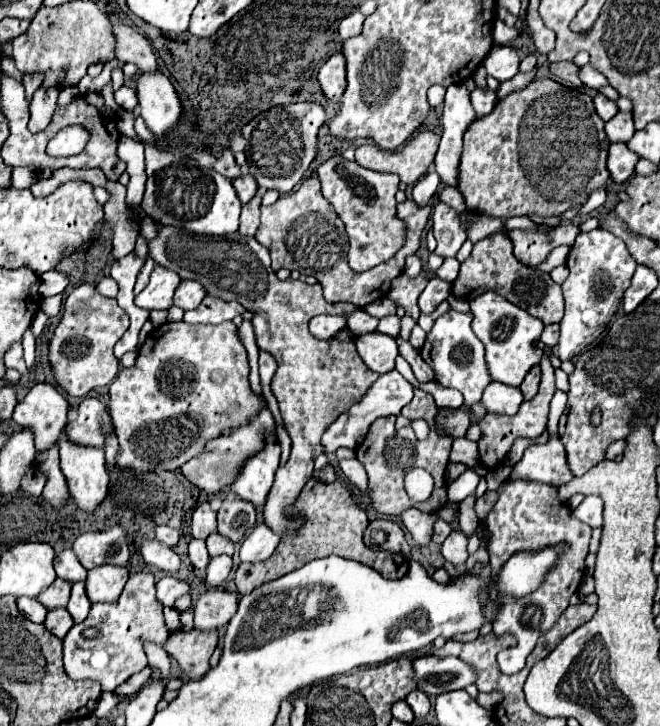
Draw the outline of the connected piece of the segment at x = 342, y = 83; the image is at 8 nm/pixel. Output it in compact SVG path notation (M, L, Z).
M340 52L332 54L324 62L324 66L318 72L318 82L328 100L340 102L342 92L346 88L346 68L344 68L344 56Z

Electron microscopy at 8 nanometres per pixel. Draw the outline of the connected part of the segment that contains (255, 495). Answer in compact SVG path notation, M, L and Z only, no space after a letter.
M272 440L262 452L258 452L254 458L246 462L240 476L232 484L232 490L238 494L238 498L248 500L254 506L262 506L274 484L278 462L280 462L280 446L278 442Z

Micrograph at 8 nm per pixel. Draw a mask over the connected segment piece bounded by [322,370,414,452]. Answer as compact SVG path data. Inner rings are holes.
M396 370L382 374L374 386L364 394L364 398L354 404L346 414L340 414L338 420L326 430L326 434L322 436L322 444L326 452L336 452L338 446L348 446L348 448L356 448L358 442L362 442L362 438L366 436L370 424L380 418L380 416L390 416L390 414L400 414L400 410L412 400L414 396L414 386Z

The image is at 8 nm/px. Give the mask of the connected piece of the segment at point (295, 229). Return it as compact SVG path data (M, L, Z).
M306 178L298 190L290 194L282 194L272 206L262 206L262 216L260 216L260 228L256 232L256 240L270 250L272 256L272 268L288 268L288 270L298 270L300 274L306 276L316 276L318 282L324 288L324 298L328 302L352 302L356 306L366 306L374 300L386 298L390 292L391 282L402 274L404 270L404 260L408 254L414 254L420 246L420 234L428 222L428 214L432 210L434 200L438 198L440 190L448 188L446 182L438 184L436 194L426 206L418 206L414 200L406 200L398 204L398 214L408 222L408 234L410 242L404 244L404 248L390 260L388 264L378 264L370 268L368 272L354 272L350 270L346 262L346 250L348 250L348 236L344 230L342 220L334 212L332 204L322 196L320 192L320 182L318 178Z

